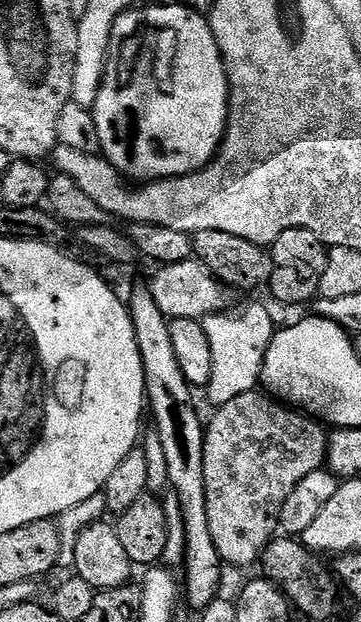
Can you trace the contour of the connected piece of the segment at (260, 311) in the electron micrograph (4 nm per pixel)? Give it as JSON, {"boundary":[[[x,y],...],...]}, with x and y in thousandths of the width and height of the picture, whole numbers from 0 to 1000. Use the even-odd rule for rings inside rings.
{"boundary":[[[720,487],[693,489],[668,506],[643,505],[568,506],[560,514],[590,574],[587,609],[571,621],[571,630],[598,658],[670,633],[706,630],[723,621],[726,587],[737,580],[748,548],[770,531],[770,519],[753,514],[751,503]]]}

